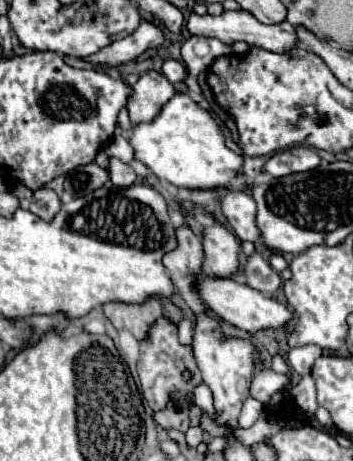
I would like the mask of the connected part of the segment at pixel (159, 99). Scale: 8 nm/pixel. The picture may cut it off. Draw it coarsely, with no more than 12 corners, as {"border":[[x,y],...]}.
{"border":[[154,70],[132,88],[134,126],[152,122],[174,96],[168,78]]}

